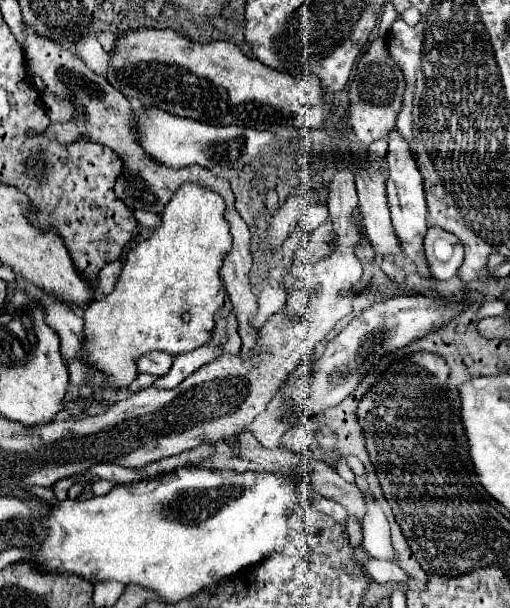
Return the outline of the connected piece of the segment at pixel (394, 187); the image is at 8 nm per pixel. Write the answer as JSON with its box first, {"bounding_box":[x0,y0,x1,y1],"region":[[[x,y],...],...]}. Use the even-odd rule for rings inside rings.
{"bounding_box":[385,129,429,277],"region":[[[397,129],[389,133],[389,147],[387,147],[385,159],[387,159],[387,199],[389,199],[395,235],[399,237],[403,245],[403,253],[411,257],[413,263],[417,265],[419,275],[427,277],[429,269],[423,255],[423,237],[427,231],[427,205],[425,205],[425,193],[423,193],[423,179],[411,155],[409,143],[399,135]]]}

